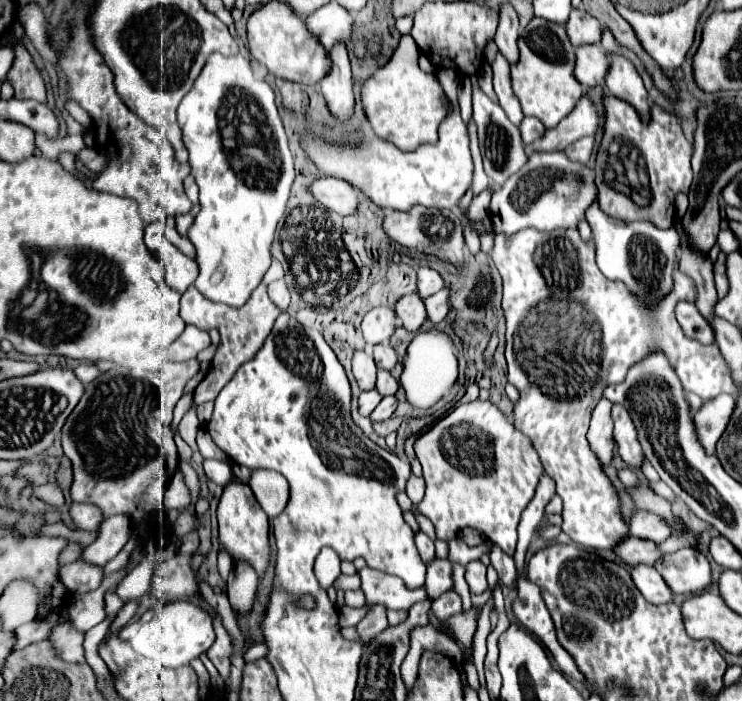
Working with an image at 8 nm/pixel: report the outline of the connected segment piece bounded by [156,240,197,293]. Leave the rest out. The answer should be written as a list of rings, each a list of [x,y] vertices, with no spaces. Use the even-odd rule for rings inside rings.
[[[168,240],[159,249],[157,249],[157,257],[161,262],[167,259],[165,267],[165,281],[171,289],[185,293],[189,285],[193,285],[193,281],[197,279],[197,263],[189,257],[185,257],[177,247],[172,245]]]

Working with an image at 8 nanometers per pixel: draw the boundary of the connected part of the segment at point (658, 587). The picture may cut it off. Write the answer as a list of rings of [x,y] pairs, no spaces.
[[[645,563],[633,565],[629,569],[629,575],[649,603],[659,605],[659,603],[673,601],[673,593],[669,593],[669,587],[665,585],[665,581],[661,581],[661,575],[651,565],[645,565]]]

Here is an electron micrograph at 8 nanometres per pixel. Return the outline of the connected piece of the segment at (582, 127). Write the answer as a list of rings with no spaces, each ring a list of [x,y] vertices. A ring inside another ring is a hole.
[[[581,97],[577,107],[557,127],[547,129],[541,139],[533,141],[533,145],[525,145],[525,153],[527,157],[531,157],[533,153],[539,151],[563,151],[573,141],[585,135],[593,135],[599,123],[601,117],[593,107],[593,103],[589,101],[589,97]]]

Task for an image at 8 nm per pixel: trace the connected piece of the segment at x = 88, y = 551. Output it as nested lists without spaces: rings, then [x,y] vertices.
[[[109,517],[109,521],[101,525],[97,539],[83,549],[81,561],[103,567],[123,549],[123,545],[129,541],[129,535],[131,523],[127,517]]]

